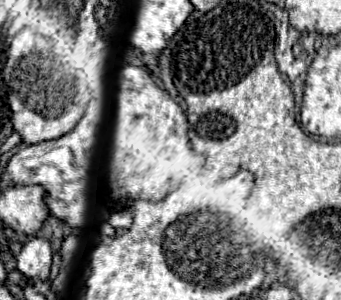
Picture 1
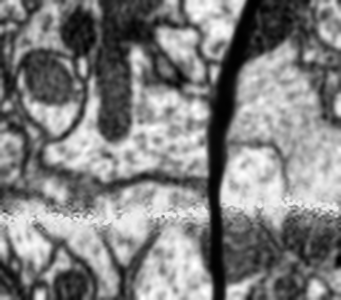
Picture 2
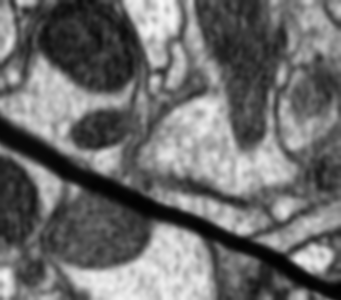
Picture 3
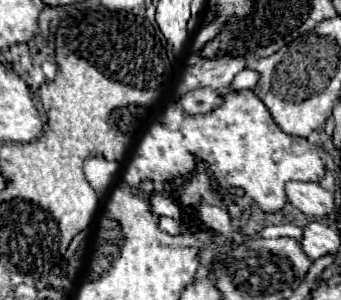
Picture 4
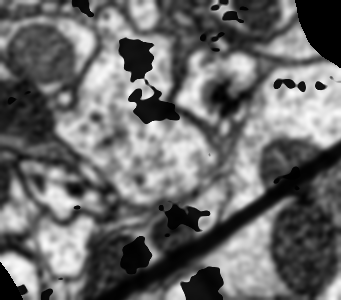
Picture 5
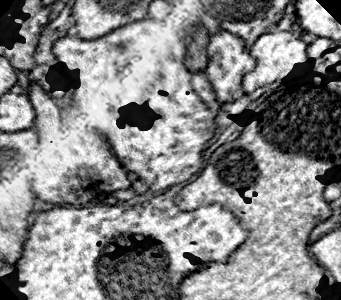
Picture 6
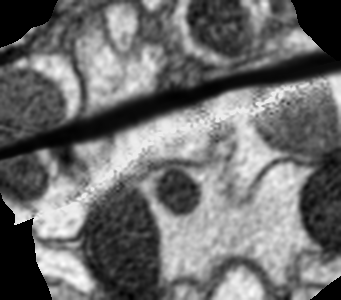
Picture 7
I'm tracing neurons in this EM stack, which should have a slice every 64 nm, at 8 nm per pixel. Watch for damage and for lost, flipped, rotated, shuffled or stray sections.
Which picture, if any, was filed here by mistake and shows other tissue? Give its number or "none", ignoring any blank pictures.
none

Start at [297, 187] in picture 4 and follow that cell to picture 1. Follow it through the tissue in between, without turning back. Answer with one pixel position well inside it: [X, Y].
[21, 208]

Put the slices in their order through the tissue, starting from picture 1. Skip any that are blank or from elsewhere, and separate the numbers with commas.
1, 7, 4, 5, 6, 2, 3

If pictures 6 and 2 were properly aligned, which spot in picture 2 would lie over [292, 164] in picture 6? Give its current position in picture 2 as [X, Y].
[251, 68]

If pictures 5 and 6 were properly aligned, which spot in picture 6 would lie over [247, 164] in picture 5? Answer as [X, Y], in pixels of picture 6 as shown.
[146, 222]

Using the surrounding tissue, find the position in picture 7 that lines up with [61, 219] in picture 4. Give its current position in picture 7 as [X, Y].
[301, 188]

